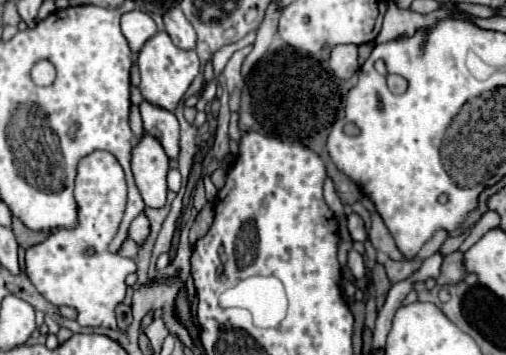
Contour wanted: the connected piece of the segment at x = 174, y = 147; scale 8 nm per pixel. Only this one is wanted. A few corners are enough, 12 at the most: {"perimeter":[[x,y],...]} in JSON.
{"perimeter":[[140,104],[146,134],[178,160],[180,128],[168,110]]}

